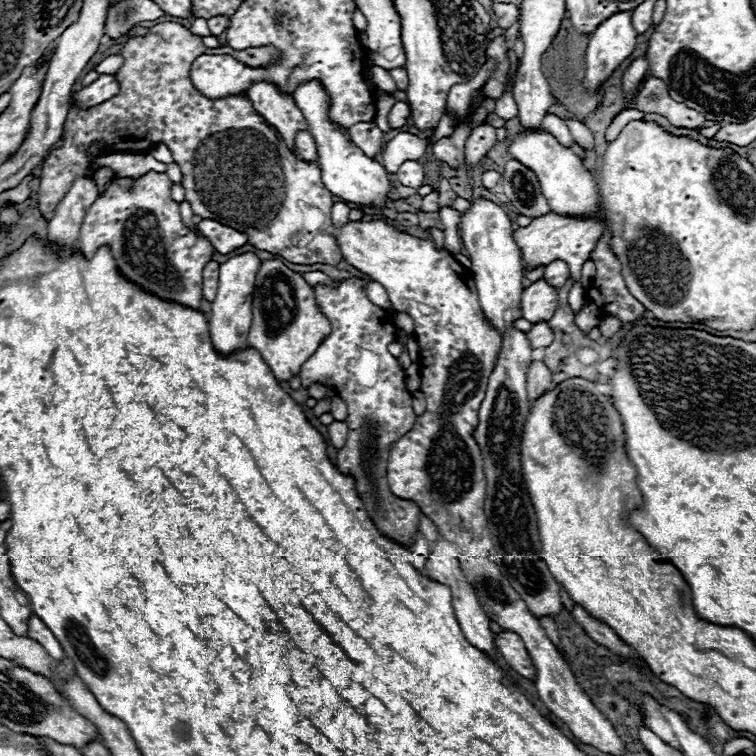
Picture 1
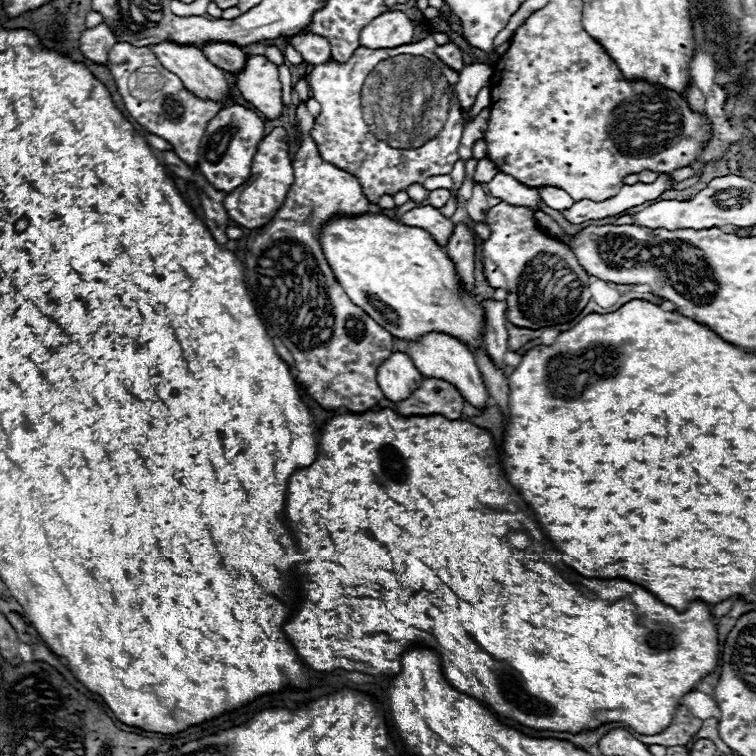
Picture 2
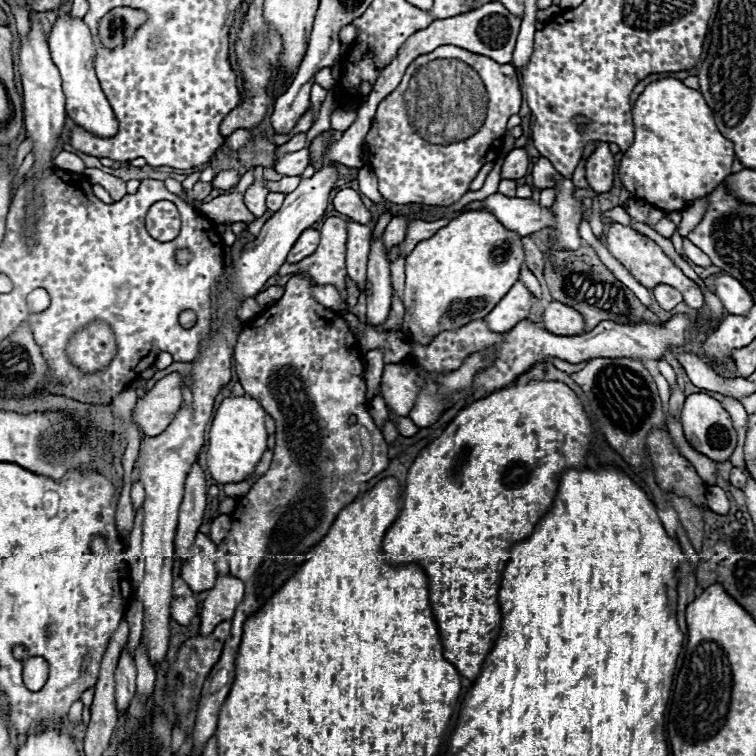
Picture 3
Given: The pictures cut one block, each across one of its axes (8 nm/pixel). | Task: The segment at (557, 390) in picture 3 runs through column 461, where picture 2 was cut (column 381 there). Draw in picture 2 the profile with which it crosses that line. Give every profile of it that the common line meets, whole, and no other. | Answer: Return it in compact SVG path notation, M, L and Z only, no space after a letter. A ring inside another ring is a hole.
M384 408L380 412L340 414L330 418L320 432L318 458L314 460L314 464L294 472L288 480L286 518L290 530L296 532L294 536L298 540L302 556L306 558L298 566L302 600L294 616L286 622L286 636L292 640L300 660L312 670L330 672L336 668L344 668L350 672L392 676L400 672L402 652L412 644L424 644L440 654L444 678L452 688L492 706L498 714L512 718L524 726L536 730L578 734L582 730L598 728L600 724L624 722L640 734L658 734L670 724L680 698L692 692L694 684L718 666L720 646L716 620L710 616L710 604L692 602L686 612L676 612L638 584L626 580L584 578L574 568L570 568L542 532L534 510L524 502L518 490L512 488L506 474L502 472L492 434L470 422L448 420L438 414L404 418L390 408ZM512 532L526 534L528 540L536 544L536 550L524 552L510 546L508 536Z

